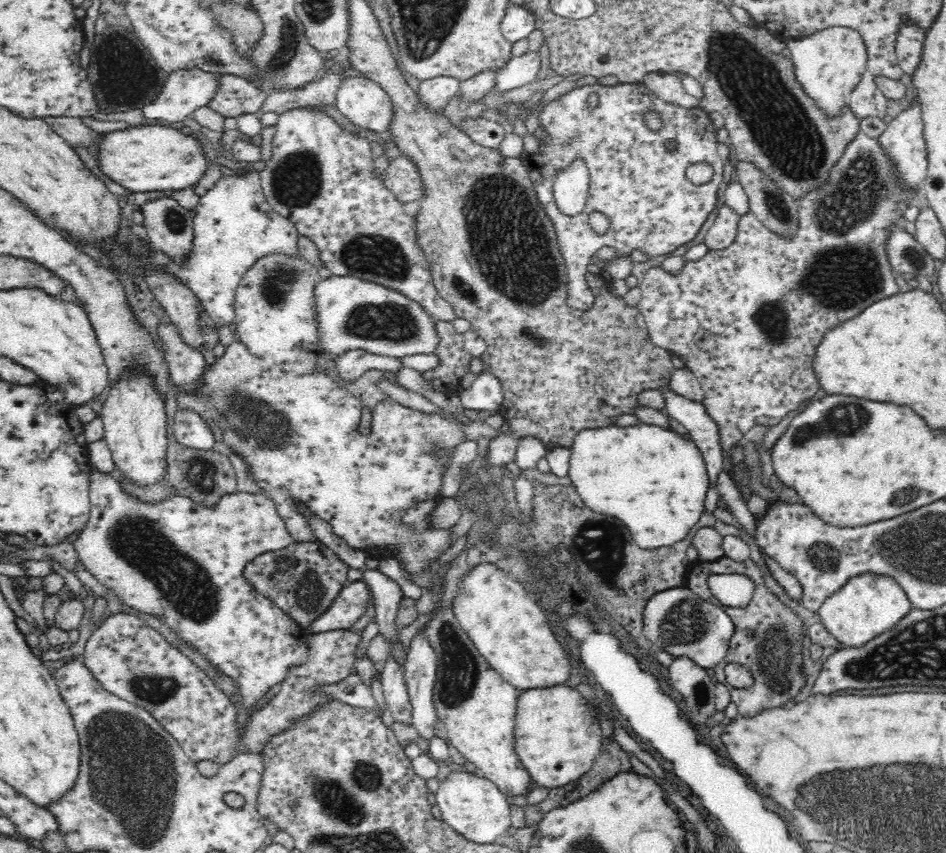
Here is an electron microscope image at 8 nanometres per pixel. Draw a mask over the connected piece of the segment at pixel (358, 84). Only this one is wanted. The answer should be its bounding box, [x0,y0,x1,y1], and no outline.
[335,78,396,132]

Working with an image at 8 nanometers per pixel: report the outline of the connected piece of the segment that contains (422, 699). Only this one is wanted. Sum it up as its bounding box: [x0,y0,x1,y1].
[403,626,438,740]

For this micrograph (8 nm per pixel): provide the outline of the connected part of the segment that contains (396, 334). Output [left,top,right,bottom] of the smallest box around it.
[314,277,438,358]

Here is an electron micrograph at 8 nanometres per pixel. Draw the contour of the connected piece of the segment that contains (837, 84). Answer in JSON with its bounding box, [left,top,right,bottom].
[787,26,868,115]

